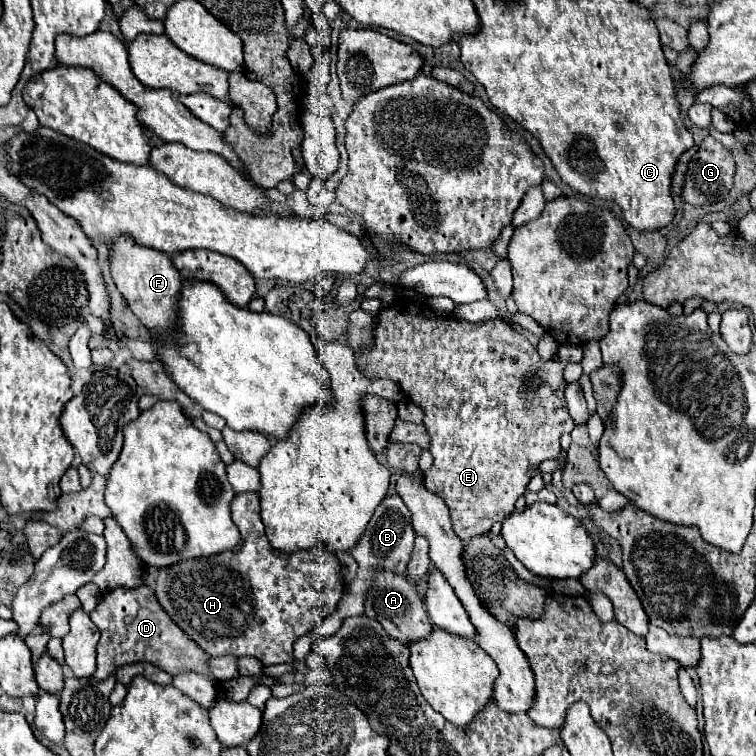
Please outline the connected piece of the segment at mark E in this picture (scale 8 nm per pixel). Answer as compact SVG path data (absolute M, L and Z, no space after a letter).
M396 301L390 307L382 309L378 313L376 329L374 331L376 331L376 343L374 343L374 347L370 351L364 351L364 353L356 355L356 365L370 379L382 379L382 377L392 379L394 383L398 383L402 387L402 391L416 405L420 405L424 409L424 413L426 413L424 415L424 425L430 431L430 439L432 439L432 445L430 445L428 451L434 457L434 465L424 473L424 485L426 485L428 491L440 495L446 501L446 505L450 509L450 517L452 517L452 525L454 525L456 535L464 543L470 543L472 537L484 533L484 531L490 531L490 527L492 527L494 521L502 521L508 513L514 511L516 499L526 491L528 481L538 473L538 467L540 467L540 463L544 459L560 455L560 451L562 451L560 449L560 435L574 429L574 421L572 421L572 417L570 417L570 413L566 409L566 399L564 399L566 383L562 383L564 381L562 373L564 373L564 367L568 363L578 363L582 359L582 349L580 347L560 345L558 359L544 361L538 355L538 349L522 333L518 333L514 327L510 327L502 319L490 319L490 321L484 321L484 323L470 323L470 321L464 321L464 319L456 319L452 315L438 315L428 305L418 305L414 301Z

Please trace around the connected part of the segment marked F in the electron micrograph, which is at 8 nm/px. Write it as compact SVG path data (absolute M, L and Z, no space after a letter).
M120 235L110 249L110 271L118 291L126 297L128 307L134 311L140 323L152 333L160 331L162 337L170 335L170 327L176 325L176 301L182 287L180 273L174 267L172 259L162 251L154 251L150 247L134 243L132 239L128 239L128 235Z

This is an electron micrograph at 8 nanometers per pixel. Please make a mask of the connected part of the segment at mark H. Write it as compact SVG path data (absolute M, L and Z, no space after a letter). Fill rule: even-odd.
M236 493L230 511L232 521L240 529L242 543L234 551L224 551L212 555L210 559L186 559L186 563L174 563L174 567L160 567L154 587L158 603L170 619L174 619L174 623L212 657L248 655L256 657L264 665L292 663L294 641L312 633L328 615L336 611L344 587L340 563L334 551L326 551L326 547L314 547L314 551L294 551L294 555L276 553L264 533L258 493Z

